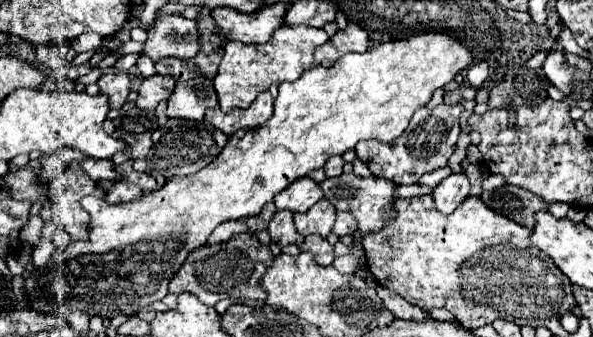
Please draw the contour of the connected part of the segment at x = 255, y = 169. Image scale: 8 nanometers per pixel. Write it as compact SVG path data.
M418 33L400 41L390 41L390 43L380 43L378 47L366 51L366 53L346 53L342 59L338 59L332 67L314 67L310 71L306 71L298 81L294 83L282 83L278 87L278 97L274 101L274 115L260 127L254 129L240 129L236 131L226 147L222 149L222 153L204 169L200 169L196 175L188 175L188 177L172 177L170 181L166 181L166 185L154 193L144 195L142 201L134 201L134 203L120 203L120 205L110 205L104 199L98 197L84 197L82 199L82 207L90 213L90 229L88 229L88 241L76 241L70 243L66 251L58 251L54 253L54 257L40 269L32 271L26 277L26 295L30 301L30 309L40 311L40 313L48 313L48 315L58 315L64 307L66 309L82 309L88 315L100 315L102 319L112 319L116 315L134 315L138 305L150 305L154 301L162 301L164 295L168 293L168 283L174 277L174 273L182 267L182 263L186 261L186 257L190 255L190 251L194 251L196 247L206 245L206 239L210 237L210 233L224 221L236 221L236 219L248 219L252 215L258 215L262 211L262 207L274 199L276 193L280 193L282 189L286 189L290 183L294 183L300 177L306 177L312 169L322 169L326 159L332 155L344 155L348 149L354 149L358 141L362 139L380 139L384 143L394 141L398 135L402 135L402 131L408 127L412 115L416 109L420 109L422 105L426 105L432 99L432 93L440 87L444 87L446 83L450 83L462 69L468 69L474 63L474 55L468 47L464 47L460 41L456 41L452 35L448 33Z

